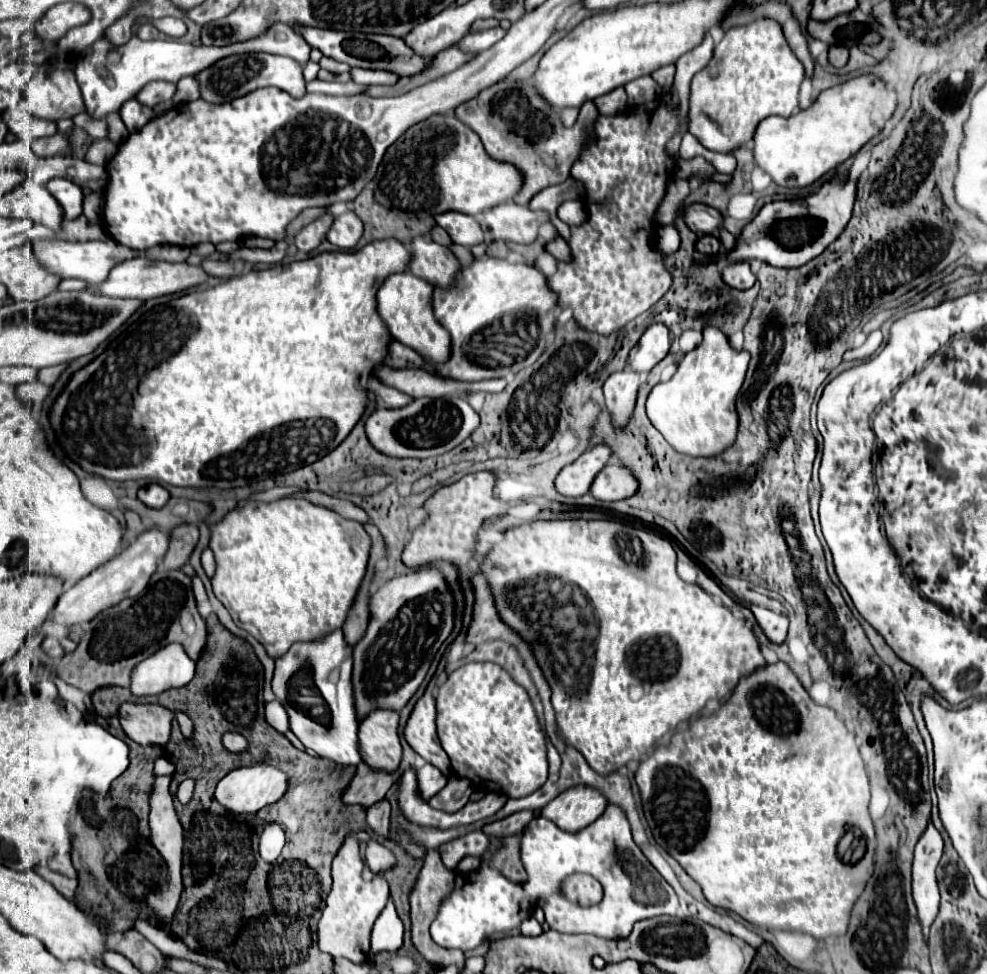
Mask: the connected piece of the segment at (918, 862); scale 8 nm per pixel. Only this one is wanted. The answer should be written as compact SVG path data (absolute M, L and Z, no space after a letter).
M928 824L928 830L916 844L914 852L914 866L912 866L912 894L918 908L918 920L922 924L922 934L928 940L930 926L938 914L940 892L936 884L936 868L942 856L944 840L940 832Z

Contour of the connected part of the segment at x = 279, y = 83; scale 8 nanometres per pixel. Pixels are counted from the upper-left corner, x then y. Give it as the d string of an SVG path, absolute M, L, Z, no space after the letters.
M250 52L250 54L234 54L220 58L214 62L214 66L208 66L200 74L196 74L196 80L200 84L200 98L210 104L224 104L234 98L240 98L256 88L262 86L276 86L284 92L288 92L294 98L302 98L306 94L304 90L304 78L302 78L302 66L286 56L274 56L264 52Z

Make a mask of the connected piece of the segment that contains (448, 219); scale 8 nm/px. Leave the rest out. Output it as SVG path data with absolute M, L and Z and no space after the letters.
M444 212L436 216L436 224L442 226L452 242L462 244L462 246L474 246L484 242L484 234L476 222L476 218L460 214L460 212Z

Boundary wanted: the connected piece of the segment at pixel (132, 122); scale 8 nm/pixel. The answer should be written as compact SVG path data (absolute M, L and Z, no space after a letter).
M128 100L124 102L124 106L120 108L120 118L122 122L126 124L128 132L134 132L134 130L140 130L150 118L152 118L152 108L146 108L142 106L138 100Z

